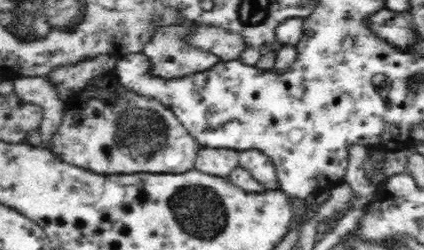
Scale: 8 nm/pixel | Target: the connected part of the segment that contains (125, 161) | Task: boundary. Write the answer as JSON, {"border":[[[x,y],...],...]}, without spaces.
{"border":[[[94,82],[87,83],[84,88],[78,92],[69,92],[67,96],[66,106],[63,109],[62,125],[54,137],[54,149],[52,153],[57,153],[64,161],[69,162],[77,167],[94,171],[95,173],[134,173],[134,171],[146,171],[148,173],[184,173],[188,169],[194,169],[194,159],[202,147],[196,143],[194,136],[188,135],[188,130],[182,125],[178,116],[174,114],[168,107],[160,104],[151,98],[136,96],[132,91],[124,87],[101,89]]]}

